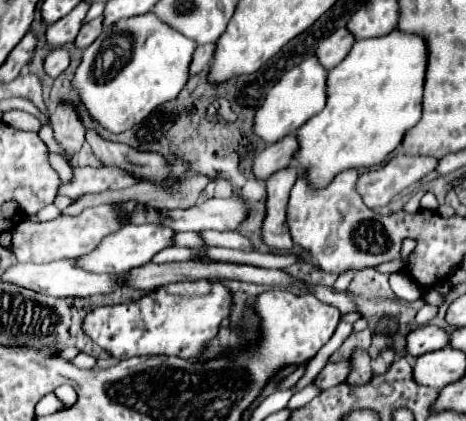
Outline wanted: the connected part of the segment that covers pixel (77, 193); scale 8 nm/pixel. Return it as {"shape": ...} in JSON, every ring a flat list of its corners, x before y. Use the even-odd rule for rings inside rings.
{"shape":[[79,167,75,169,75,179,69,185,61,185,59,195,79,199,87,193,101,193,107,189,125,189,139,183,139,177,121,167]]}

